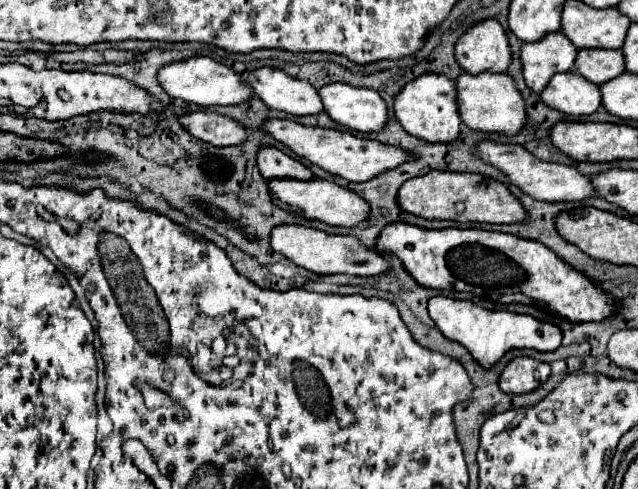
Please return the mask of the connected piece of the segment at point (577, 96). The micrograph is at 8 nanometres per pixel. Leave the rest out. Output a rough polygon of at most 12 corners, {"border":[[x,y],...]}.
{"border":[[574,71],[554,75],[540,97],[572,117],[600,107],[598,85]]}

